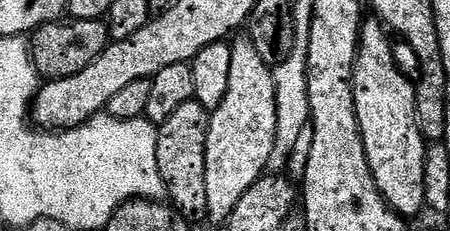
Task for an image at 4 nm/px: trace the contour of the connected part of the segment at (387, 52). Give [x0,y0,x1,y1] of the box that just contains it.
[353,18,427,213]

